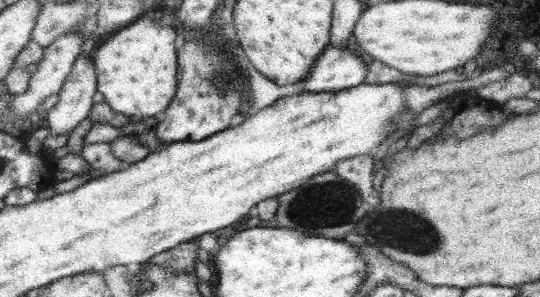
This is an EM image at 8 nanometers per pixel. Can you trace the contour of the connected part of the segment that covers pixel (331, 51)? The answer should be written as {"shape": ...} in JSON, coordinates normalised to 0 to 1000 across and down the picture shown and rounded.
{"shape":[[[607,155],[585,199],[583,219],[576,226],[572,253],[556,279],[561,290],[557,310],[607,313],[626,310],[637,300],[650,300],[663,290],[678,256],[678,215],[670,209],[665,185],[656,185],[643,158]]]}

